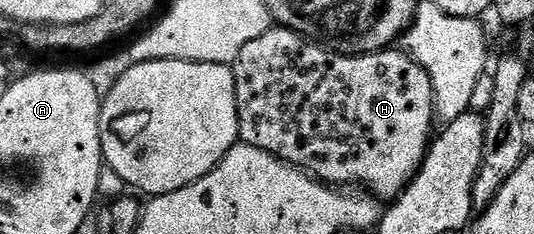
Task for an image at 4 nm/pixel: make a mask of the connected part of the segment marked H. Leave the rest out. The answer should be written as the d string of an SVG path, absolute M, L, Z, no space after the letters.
M273 28L267 30L258 40L250 40L242 52L238 52L236 61L232 66L232 75L236 78L236 107L238 108L238 124L240 125L239 141L245 142L245 147L256 152L273 154L275 158L281 158L289 162L291 166L299 166L308 171L313 178L319 178L321 182L333 188L360 188L365 186L365 191L370 192L371 197L377 200L395 200L406 189L409 182L420 170L424 158L428 154L429 145L434 137L432 121L437 121L436 93L434 84L426 72L414 61L412 55L400 48L389 48L378 54L342 54L323 44L317 44L302 34L295 34L293 30Z

